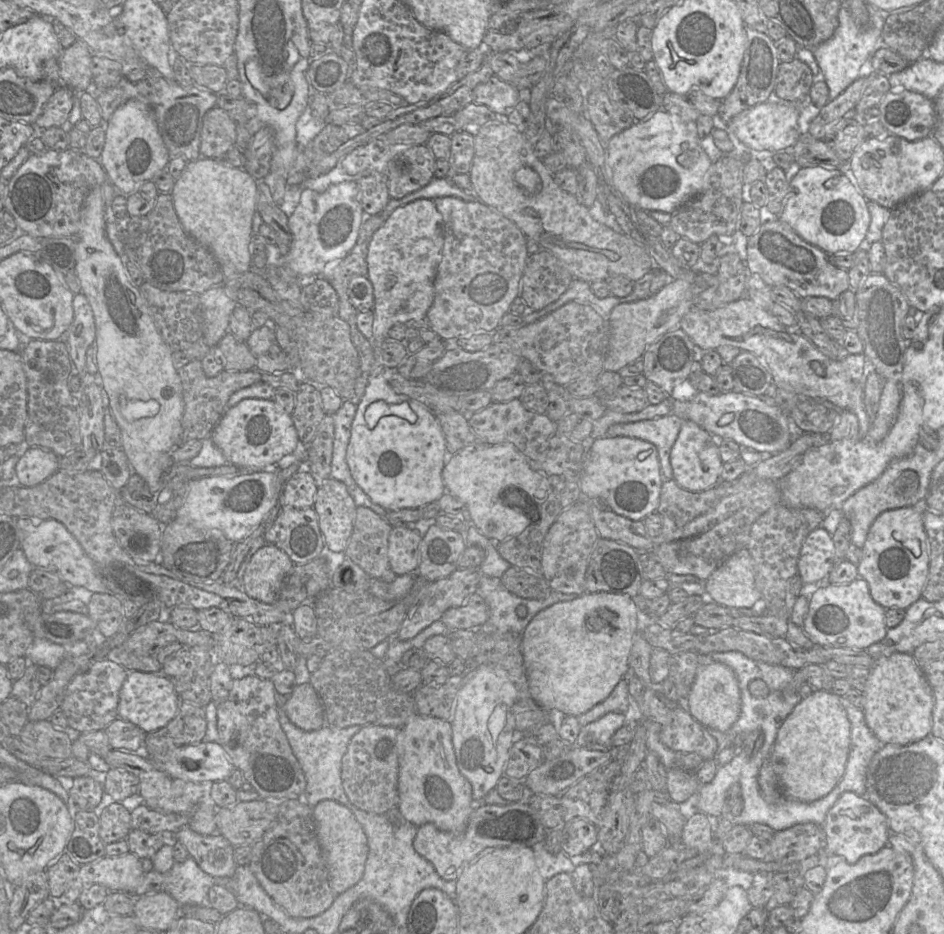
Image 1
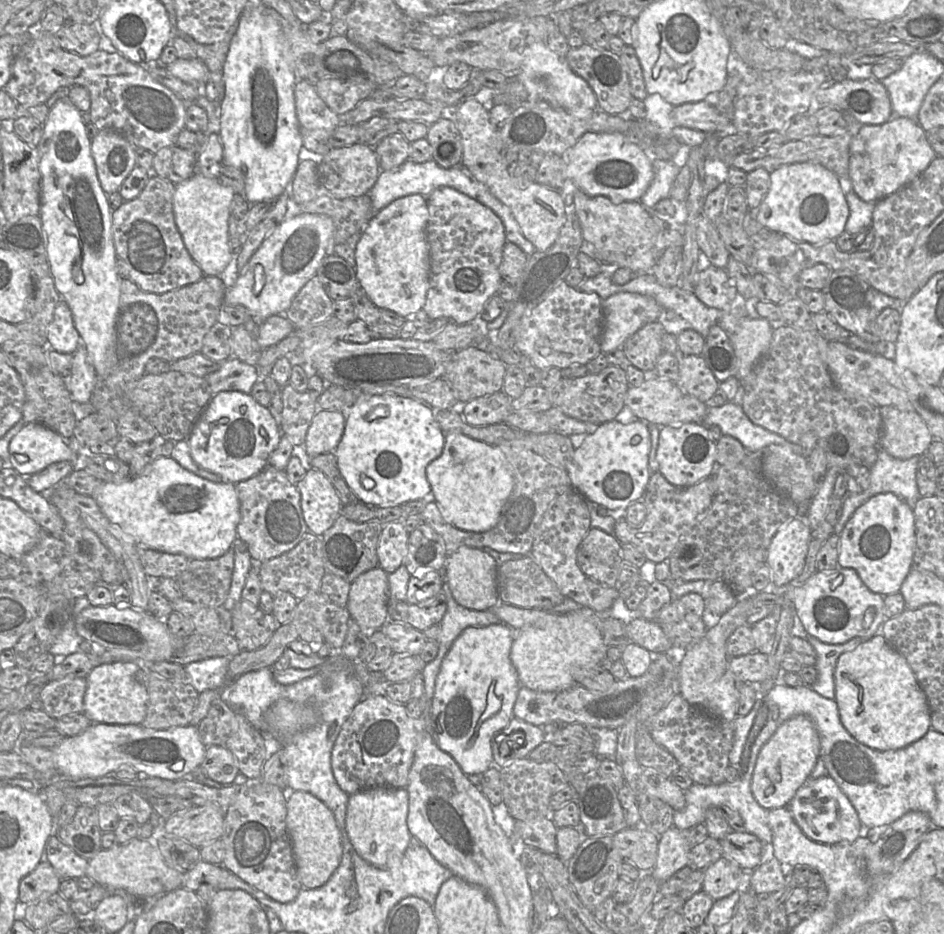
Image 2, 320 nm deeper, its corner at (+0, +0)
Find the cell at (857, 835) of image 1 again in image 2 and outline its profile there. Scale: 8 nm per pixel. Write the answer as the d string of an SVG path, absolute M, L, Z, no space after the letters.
M829 775L807 780L801 786L787 808L803 833L811 840L823 844L842 841L853 842L863 834L864 827L857 811L838 784Z

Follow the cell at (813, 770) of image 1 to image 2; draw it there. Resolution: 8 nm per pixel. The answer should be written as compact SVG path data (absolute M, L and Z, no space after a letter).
M805 715L783 722L761 748L752 775L751 791L758 804L766 810L787 807L797 790L803 786L820 757L820 739L813 721Z

